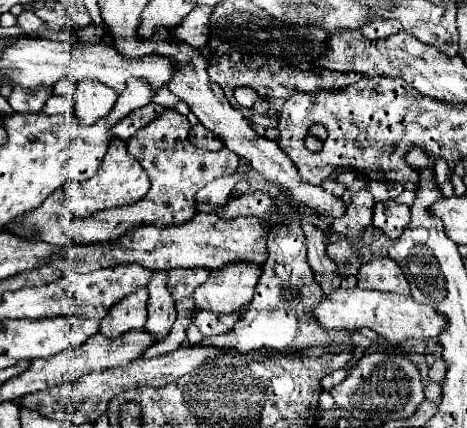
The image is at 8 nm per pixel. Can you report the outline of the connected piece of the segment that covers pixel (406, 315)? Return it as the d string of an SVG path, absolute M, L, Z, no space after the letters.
M357 286L335 288L333 292L323 294L319 306L315 306L313 312L315 312L315 322L323 330L353 332L357 328L367 326L391 342L403 342L407 338L425 340L431 336L439 336L439 330L443 330L443 318L439 318L435 310L429 310L429 306L419 306L419 302L415 302L411 296L371 292L371 290L361 290Z

